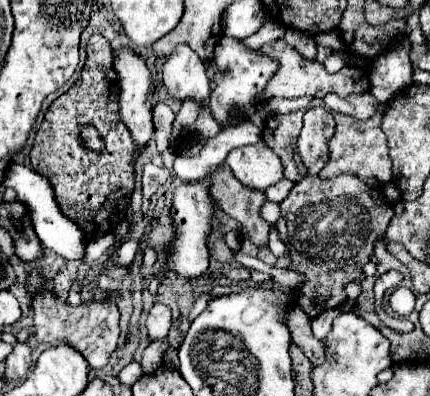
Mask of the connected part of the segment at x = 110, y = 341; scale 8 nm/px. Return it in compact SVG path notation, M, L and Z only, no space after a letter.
M30 270L26 292L32 300L32 310L34 310L32 328L34 328L34 336L38 342L50 344L50 346L70 344L80 354L84 354L86 362L94 370L104 368L108 364L110 354L116 350L118 336L120 336L120 328L118 328L120 312L116 304L110 304L106 300L88 300L78 306L72 306L66 300L60 300L54 290L44 288L44 276L38 270Z

